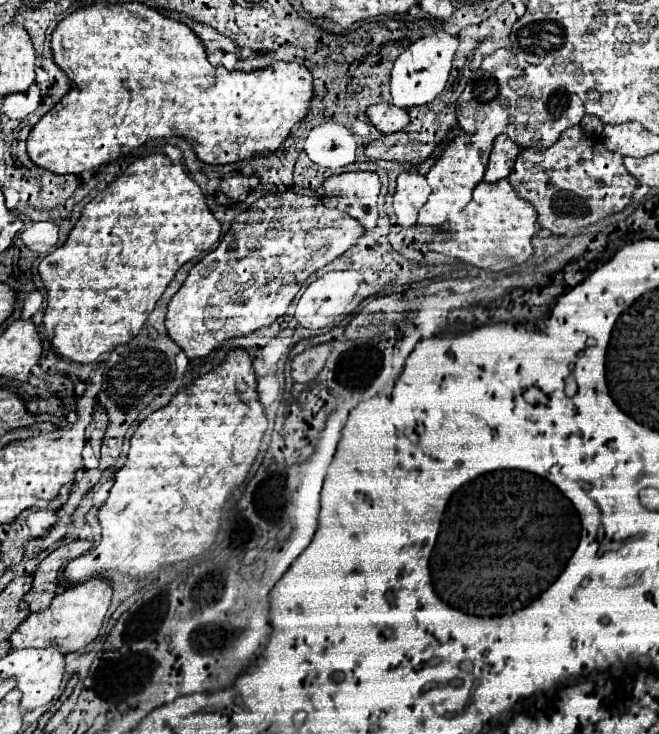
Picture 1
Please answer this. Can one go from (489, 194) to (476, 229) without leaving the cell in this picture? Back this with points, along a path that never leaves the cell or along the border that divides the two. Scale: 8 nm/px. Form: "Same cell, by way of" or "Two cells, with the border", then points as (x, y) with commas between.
Same cell, by way of (484, 212)

